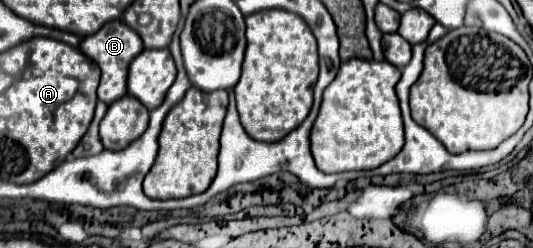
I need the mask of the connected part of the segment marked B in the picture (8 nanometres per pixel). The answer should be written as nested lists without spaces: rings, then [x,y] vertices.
[[[111,20],[99,32],[85,36],[81,40],[79,48],[85,56],[89,56],[101,68],[101,84],[99,84],[99,90],[97,90],[99,100],[103,100],[105,104],[111,104],[117,98],[125,96],[125,92],[127,92],[127,68],[129,68],[131,60],[143,50],[141,36],[133,28],[129,28],[125,22]]]

